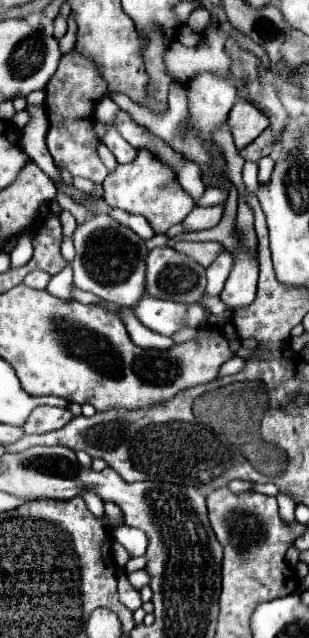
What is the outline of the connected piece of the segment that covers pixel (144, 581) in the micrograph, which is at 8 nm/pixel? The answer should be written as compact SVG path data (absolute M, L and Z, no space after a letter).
M138 569L138 571L132 571L132 573L126 573L128 575L128 583L140 591L142 587L146 587L150 583L150 573L146 569Z

